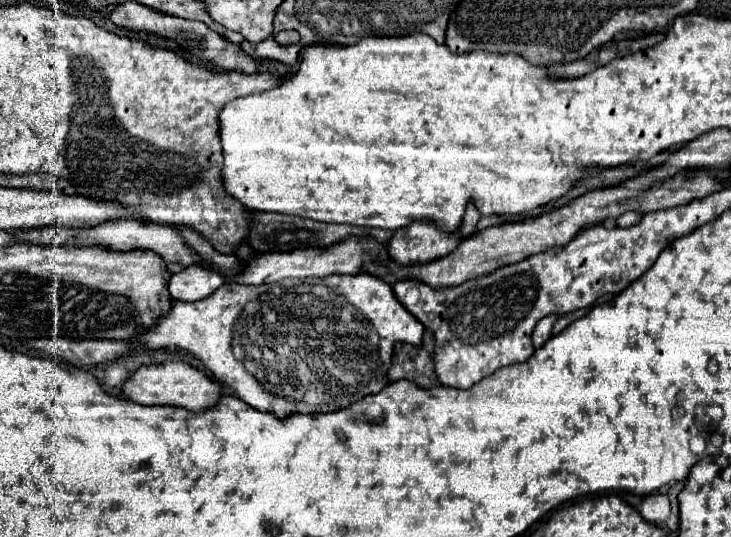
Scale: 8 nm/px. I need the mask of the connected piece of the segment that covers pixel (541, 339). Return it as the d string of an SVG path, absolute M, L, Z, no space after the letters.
M546 316L546 318L540 320L540 324L534 328L532 340L534 340L534 346L536 346L536 348L540 348L540 346L552 336L552 326L554 326L556 320L558 320L558 316Z

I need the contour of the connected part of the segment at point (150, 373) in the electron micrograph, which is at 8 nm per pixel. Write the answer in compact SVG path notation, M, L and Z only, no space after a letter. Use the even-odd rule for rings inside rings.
M164 362L164 364L152 364L152 366L142 366L138 368L124 384L124 394L126 398L146 404L146 406L156 406L156 404L168 404L168 406L180 406L186 410L208 410L214 408L222 396L222 386L208 378L204 372L182 364L182 362Z

